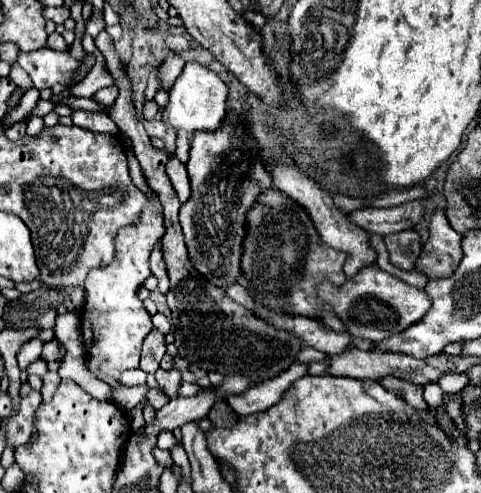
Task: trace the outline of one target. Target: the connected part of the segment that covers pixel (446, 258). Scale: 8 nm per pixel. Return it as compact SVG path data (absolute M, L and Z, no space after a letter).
M436 211L432 215L432 221L430 221L430 239L424 243L422 253L418 257L418 263L414 265L414 271L424 273L428 279L446 279L446 277L450 277L452 271L456 271L456 267L460 263L460 257L462 257L462 247L460 245L462 245L462 235L456 233L450 227L444 211Z

